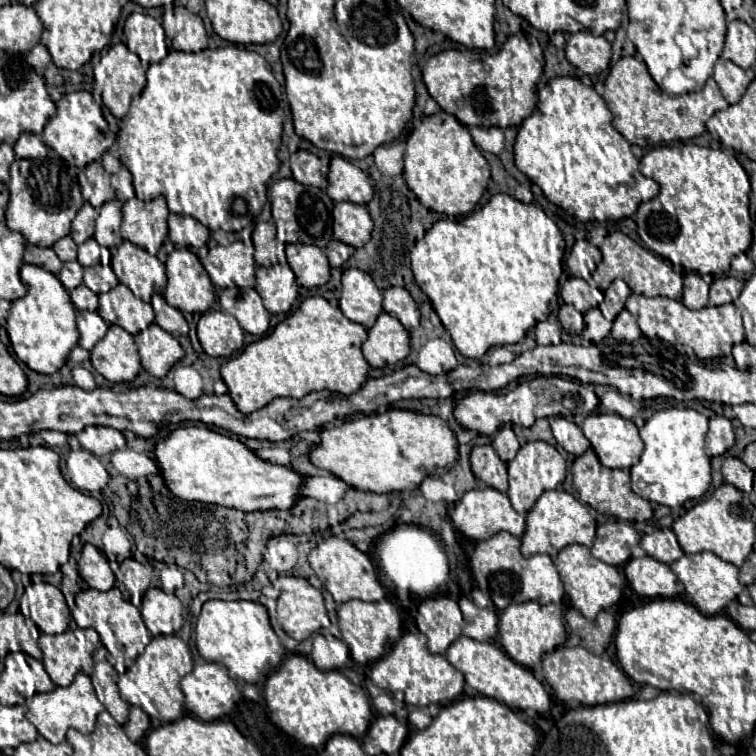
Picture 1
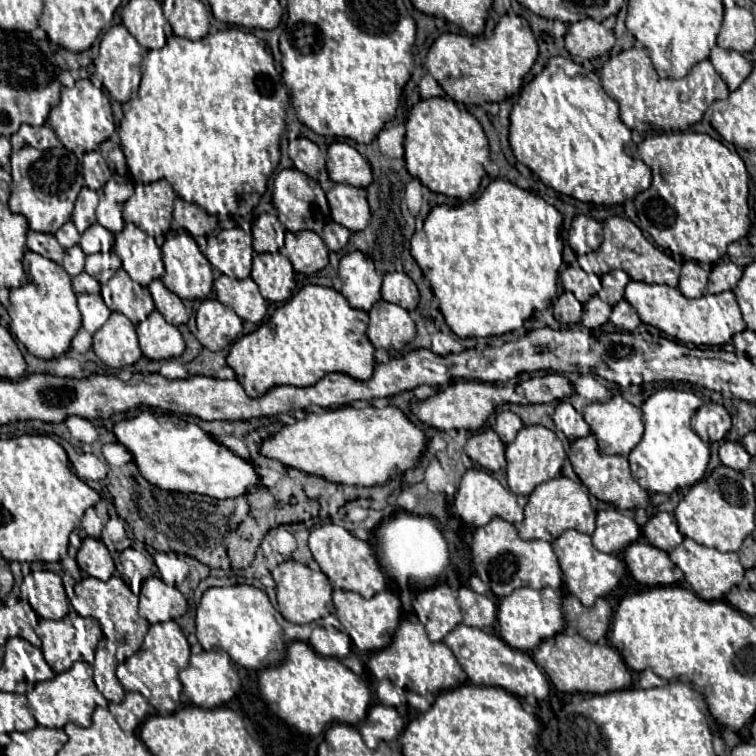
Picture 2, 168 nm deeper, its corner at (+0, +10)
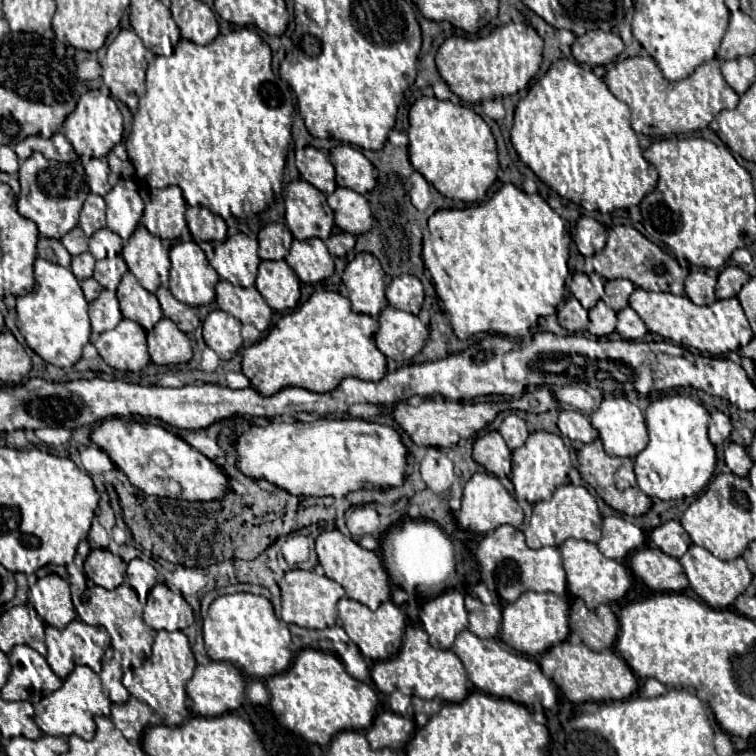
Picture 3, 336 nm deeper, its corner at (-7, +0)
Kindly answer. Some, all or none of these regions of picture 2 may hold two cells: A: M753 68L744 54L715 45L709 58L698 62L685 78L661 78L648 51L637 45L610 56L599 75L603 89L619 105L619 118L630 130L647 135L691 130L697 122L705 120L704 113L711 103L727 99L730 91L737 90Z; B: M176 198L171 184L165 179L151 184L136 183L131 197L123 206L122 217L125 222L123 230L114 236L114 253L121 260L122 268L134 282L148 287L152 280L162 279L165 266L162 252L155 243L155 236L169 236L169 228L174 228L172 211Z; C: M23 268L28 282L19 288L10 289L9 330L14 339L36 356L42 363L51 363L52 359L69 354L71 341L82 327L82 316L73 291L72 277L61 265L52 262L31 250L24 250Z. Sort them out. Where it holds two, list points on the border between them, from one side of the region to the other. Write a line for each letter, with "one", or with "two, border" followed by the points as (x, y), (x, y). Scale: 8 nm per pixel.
A: two, border (708, 59), (718, 75), (729, 91)
B: two, border (125, 223), (131, 221), (153, 237)
C: one

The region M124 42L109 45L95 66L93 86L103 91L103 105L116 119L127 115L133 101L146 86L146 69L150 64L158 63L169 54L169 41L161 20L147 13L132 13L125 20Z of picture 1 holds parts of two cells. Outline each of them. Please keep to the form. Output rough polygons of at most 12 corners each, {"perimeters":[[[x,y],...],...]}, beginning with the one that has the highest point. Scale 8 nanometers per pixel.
{"perimeters":[[[147,13],[125,20],[124,41],[144,66],[169,54],[161,20]],[[124,42],[109,45],[93,86],[116,119],[146,86],[146,69]]]}

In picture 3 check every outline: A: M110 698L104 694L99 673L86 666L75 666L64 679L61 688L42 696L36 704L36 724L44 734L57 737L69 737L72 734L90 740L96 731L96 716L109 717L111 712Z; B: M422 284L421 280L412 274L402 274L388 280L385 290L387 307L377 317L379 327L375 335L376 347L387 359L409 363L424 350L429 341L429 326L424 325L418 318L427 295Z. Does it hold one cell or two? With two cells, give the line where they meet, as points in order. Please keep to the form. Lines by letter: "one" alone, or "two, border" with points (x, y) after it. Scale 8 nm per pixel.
A: one
B: two, border (387, 305), (393, 305), (417, 315)

